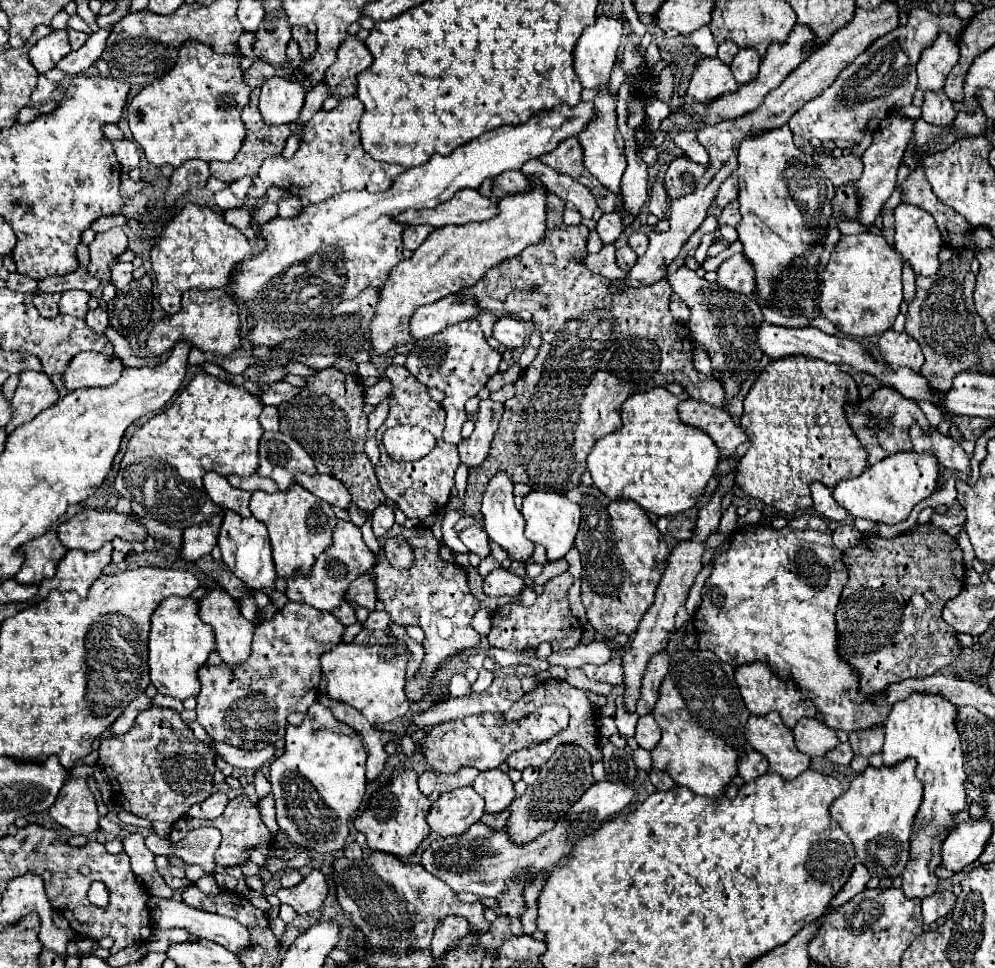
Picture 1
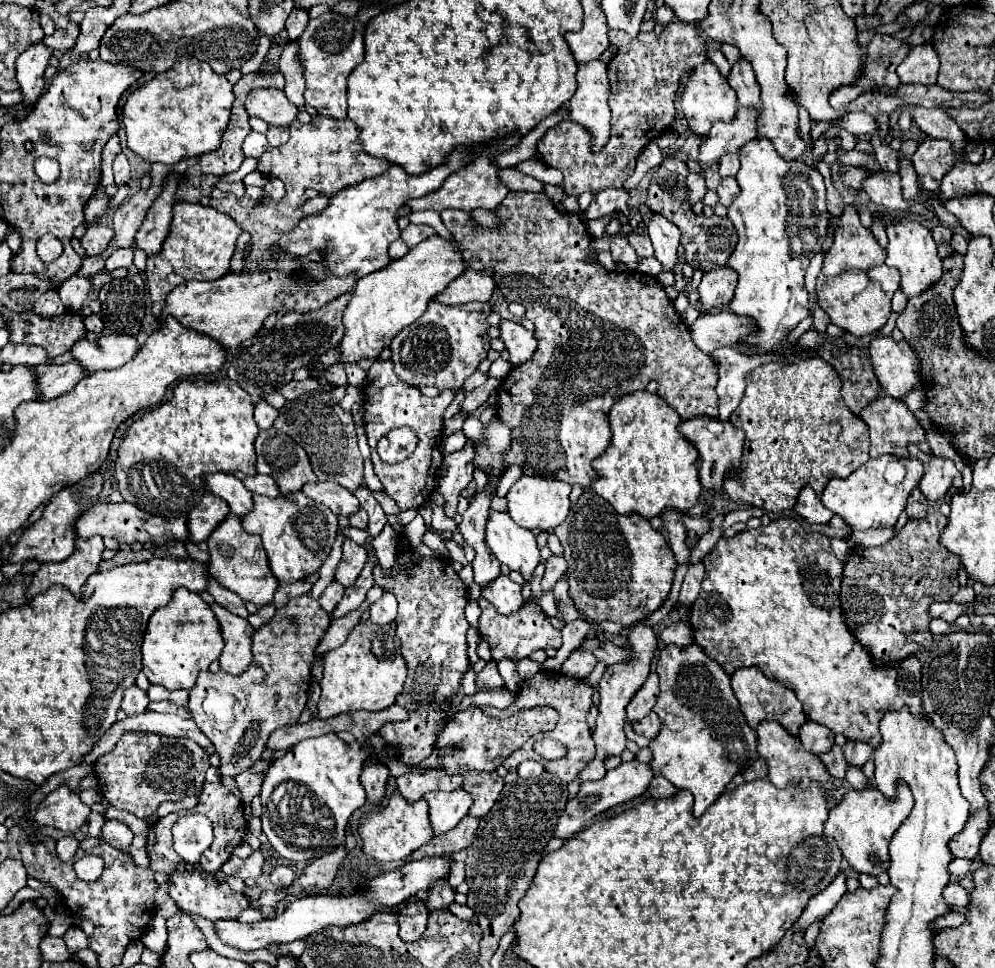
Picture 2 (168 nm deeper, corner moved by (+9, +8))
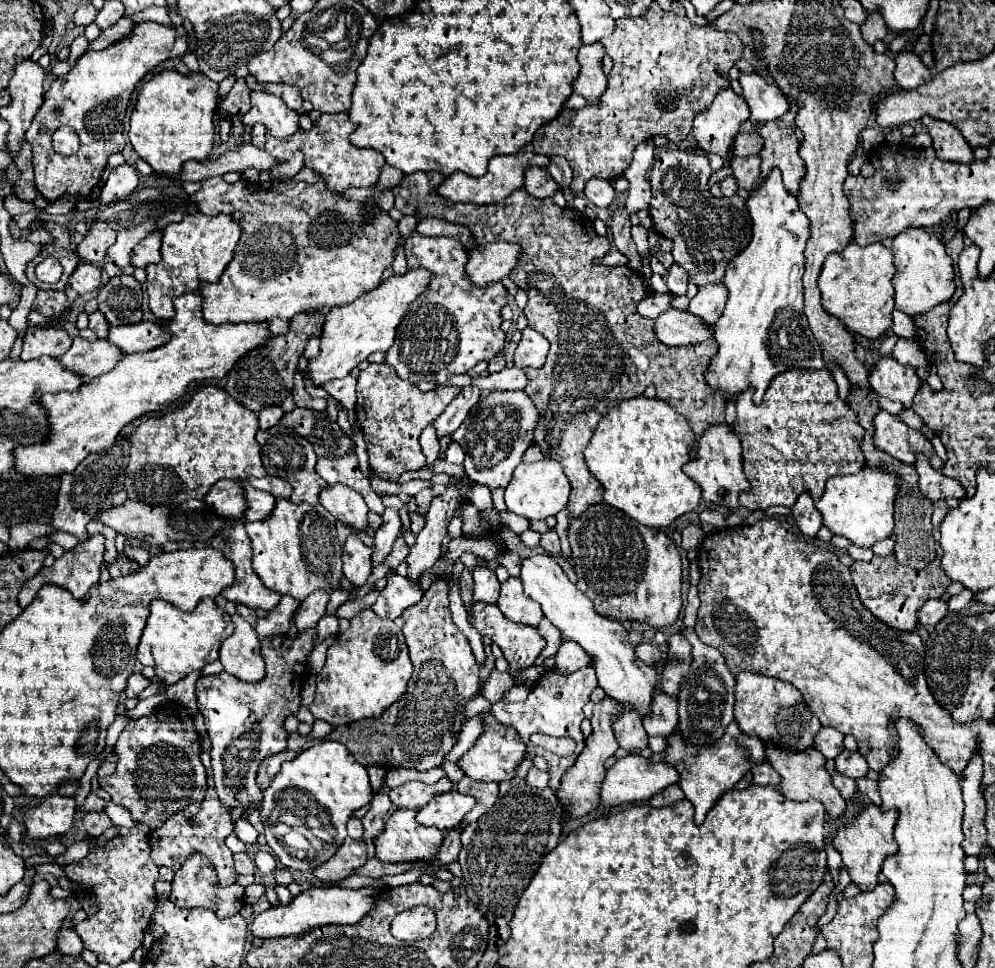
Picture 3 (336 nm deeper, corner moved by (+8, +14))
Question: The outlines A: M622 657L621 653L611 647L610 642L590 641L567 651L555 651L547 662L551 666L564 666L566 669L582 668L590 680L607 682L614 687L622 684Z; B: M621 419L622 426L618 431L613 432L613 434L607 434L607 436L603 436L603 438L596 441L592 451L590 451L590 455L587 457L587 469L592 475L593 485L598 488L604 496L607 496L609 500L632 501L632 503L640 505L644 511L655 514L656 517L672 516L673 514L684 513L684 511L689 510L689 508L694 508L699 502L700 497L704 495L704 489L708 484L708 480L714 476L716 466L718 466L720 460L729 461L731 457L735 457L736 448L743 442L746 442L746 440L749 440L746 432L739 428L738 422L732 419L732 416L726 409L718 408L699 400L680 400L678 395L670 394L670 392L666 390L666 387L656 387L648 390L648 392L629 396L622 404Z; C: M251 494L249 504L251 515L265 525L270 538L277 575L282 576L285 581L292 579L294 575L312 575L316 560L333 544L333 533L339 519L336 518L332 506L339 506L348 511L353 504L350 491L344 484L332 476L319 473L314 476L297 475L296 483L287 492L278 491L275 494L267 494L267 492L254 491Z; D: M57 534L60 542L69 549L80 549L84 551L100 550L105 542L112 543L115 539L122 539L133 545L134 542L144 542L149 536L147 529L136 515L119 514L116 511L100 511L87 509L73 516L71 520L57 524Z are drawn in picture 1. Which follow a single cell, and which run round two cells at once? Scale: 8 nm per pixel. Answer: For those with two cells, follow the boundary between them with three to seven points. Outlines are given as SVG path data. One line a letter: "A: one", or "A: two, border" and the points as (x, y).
A: two, border (614, 649), (606, 663), (587, 663), (582, 668)
B: two, border (681, 400), (677, 408), (679, 419), (689, 426), (699, 428), (712, 441), (720, 459)
C: two, border (296, 483), (299, 483), (312, 494), (332, 505)
D: one

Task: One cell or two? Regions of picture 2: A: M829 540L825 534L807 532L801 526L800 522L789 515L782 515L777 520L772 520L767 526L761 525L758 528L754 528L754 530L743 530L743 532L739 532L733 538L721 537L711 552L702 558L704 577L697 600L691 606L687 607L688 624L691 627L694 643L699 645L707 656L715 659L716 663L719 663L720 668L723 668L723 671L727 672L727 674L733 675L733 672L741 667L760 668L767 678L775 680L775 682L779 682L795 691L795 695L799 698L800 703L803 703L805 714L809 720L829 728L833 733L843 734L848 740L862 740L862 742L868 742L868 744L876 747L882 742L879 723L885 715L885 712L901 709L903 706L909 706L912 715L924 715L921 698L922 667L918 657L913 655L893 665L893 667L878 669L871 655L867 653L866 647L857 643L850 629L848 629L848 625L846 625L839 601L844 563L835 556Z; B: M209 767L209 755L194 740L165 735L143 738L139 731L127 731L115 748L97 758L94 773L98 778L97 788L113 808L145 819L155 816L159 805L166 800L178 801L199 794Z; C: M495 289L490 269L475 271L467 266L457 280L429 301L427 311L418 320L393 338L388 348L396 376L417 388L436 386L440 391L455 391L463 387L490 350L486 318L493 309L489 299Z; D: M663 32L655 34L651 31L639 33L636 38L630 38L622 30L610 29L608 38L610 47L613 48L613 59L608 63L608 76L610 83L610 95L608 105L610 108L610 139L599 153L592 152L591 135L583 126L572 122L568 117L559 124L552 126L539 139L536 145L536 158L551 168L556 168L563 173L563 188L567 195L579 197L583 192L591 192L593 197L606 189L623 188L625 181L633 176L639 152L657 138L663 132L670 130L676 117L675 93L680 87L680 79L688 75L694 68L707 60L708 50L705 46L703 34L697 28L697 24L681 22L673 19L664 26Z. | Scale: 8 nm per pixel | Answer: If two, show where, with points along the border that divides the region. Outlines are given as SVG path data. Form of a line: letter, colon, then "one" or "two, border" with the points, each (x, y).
A: one
B: one
C: two, border (432, 301), (444, 305), (455, 305), (469, 301), (489, 302)
D: one

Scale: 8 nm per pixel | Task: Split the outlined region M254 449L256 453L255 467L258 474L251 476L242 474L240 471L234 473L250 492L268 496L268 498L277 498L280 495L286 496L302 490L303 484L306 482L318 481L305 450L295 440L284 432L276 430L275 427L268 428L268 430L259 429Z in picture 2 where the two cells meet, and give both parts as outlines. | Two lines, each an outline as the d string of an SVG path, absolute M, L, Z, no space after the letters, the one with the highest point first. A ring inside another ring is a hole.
M275 427L268 430L259 429L255 439L254 449L256 453L256 470L258 474L271 476L280 490L280 495L290 495L292 492L302 490L306 482L317 482L317 476L313 473L309 457L305 450L292 440L291 437L276 430Z
M240 471L234 473L234 475L243 482L243 485L245 485L250 492L256 495L268 496L268 498L277 498L277 496L280 496L277 483L275 483L275 480L273 480L271 476L261 474L251 476L242 474Z

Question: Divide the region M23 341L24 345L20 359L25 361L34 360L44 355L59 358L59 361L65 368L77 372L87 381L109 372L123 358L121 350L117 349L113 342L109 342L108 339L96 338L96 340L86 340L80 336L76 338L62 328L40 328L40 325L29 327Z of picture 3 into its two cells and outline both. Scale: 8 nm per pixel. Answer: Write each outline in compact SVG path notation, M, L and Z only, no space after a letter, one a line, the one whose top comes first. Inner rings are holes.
M29 327L24 336L20 359L34 360L40 356L59 358L72 347L74 337L62 328Z
M77 336L74 337L72 347L60 356L59 361L68 370L90 381L112 370L122 358L121 350L108 339L86 340Z

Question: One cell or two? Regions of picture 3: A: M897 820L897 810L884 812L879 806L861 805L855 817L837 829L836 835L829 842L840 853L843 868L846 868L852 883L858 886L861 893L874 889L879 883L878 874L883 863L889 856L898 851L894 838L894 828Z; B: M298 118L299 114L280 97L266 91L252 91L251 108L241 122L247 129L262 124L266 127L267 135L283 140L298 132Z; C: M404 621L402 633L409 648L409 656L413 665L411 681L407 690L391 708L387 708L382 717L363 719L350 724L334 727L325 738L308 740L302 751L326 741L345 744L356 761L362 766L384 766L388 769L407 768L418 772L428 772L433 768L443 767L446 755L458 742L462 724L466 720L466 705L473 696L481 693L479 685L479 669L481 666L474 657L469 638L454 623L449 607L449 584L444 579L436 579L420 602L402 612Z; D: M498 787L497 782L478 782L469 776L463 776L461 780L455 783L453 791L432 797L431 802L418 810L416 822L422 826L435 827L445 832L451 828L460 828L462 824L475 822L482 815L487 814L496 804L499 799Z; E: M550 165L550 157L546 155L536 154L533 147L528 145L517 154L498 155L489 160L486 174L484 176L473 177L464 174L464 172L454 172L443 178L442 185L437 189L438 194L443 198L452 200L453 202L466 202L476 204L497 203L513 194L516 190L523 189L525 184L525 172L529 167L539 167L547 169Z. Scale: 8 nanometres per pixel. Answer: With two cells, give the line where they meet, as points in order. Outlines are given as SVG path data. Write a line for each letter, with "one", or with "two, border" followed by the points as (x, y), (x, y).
A: one
B: one
C: one
D: two, border (454, 790), (471, 795), (475, 801), (474, 805), (463, 816), (463, 823)
E: one

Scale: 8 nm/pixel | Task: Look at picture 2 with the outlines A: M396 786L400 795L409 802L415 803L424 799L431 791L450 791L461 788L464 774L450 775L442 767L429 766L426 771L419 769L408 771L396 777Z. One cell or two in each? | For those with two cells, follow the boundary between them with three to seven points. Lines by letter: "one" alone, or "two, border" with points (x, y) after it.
A: one

